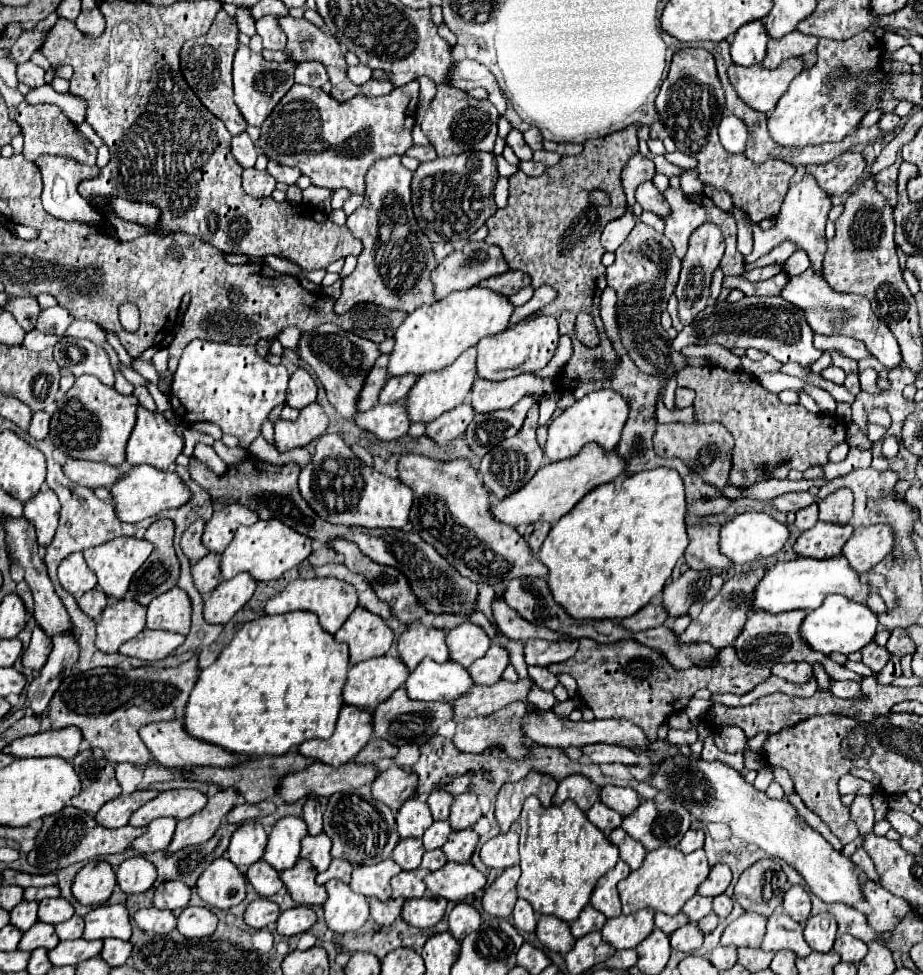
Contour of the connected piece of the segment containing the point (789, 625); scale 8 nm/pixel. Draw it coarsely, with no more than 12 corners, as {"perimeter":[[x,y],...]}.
{"perimeter":[[804,610],[754,612],[734,640],[752,666],[822,664],[836,680],[854,672],[798,636]]}

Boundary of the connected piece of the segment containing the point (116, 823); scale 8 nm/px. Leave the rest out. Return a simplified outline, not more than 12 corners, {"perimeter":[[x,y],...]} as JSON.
{"perimeter":[[136,790],[106,802],[94,816],[104,828],[122,828],[132,812],[156,796]]}

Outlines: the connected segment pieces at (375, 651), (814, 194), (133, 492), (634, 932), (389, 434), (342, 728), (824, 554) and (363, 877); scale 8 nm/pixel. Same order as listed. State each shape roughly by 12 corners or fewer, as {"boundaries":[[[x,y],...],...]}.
{"boundaries":[[[358,606],[334,638],[348,644],[350,666],[384,656],[394,634]],[[812,174],[794,182],[776,224],[752,224],[756,262],[780,242],[822,274],[832,204]],[[132,466],[110,486],[128,524],[180,508],[190,492],[176,472]],[[654,912],[606,920],[602,938],[616,950],[636,948],[654,930]],[[404,402],[356,414],[356,426],[380,442],[406,436]],[[342,706],[330,740],[298,752],[334,768],[370,742],[372,714]],[[818,522],[794,542],[802,558],[838,556],[852,526]],[[394,860],[356,866],[350,888],[362,896],[390,898]]]}

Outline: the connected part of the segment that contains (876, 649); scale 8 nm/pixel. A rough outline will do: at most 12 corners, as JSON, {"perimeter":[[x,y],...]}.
{"perimeter":[[870,642],[862,652],[862,662],[880,672],[890,654]]}

